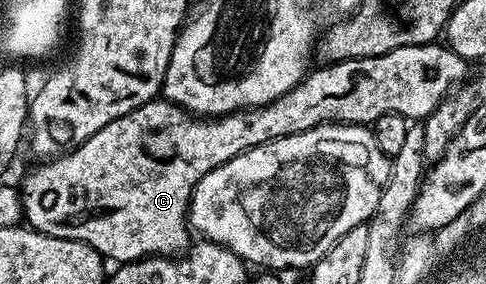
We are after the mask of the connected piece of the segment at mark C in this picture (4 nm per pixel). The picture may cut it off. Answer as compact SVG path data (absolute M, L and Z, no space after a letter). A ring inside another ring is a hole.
M434 41L424 43L423 45L407 45L399 49L391 49L391 53L383 53L379 57L348 59L342 63L318 66L316 68L318 71L316 69L310 70L305 78L299 80L287 93L283 93L283 97L279 97L262 107L244 107L241 111L232 111L230 115L202 117L184 111L182 107L176 107L174 103L169 102L164 97L158 97L149 103L139 105L139 109L135 109L131 113L127 113L123 117L111 121L111 125L103 125L103 129L99 129L99 133L87 137L87 141L83 141L78 147L65 152L64 155L58 155L54 158L38 162L36 164L38 167L22 183L19 183L24 222L34 230L42 231L43 234L50 234L51 237L69 238L75 241L86 242L87 245L93 246L106 260L112 261L114 259L114 264L117 265L134 263L136 259L145 259L148 257L176 257L188 251L191 246L191 238L189 239L191 231L187 226L189 202L193 196L195 185L199 185L199 181L203 177L207 177L207 173L211 173L211 169L215 169L219 165L231 161L231 157L235 157L247 149L258 147L259 145L270 143L283 137L291 137L295 133L303 133L307 129L318 127L324 123L360 123L362 125L371 125L375 120L387 113L396 113L396 115L401 115L410 121L424 121L443 102L446 95L450 94L458 85L466 82L467 76L465 74L468 73L469 67L470 64L463 57L456 55L448 45L442 45L440 42Z

